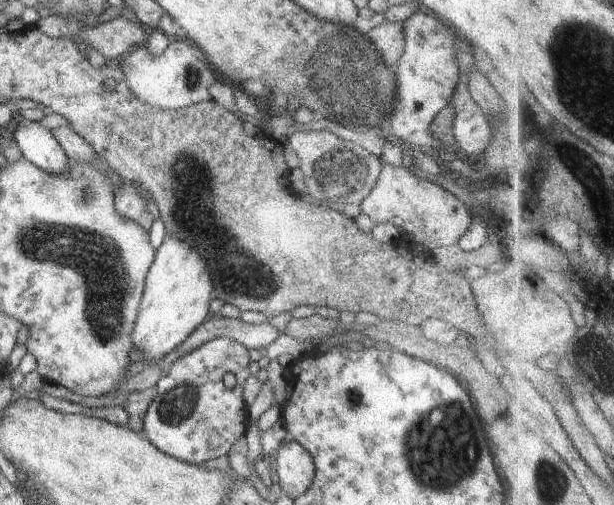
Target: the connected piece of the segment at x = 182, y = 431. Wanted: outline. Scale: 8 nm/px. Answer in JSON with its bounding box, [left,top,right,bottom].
[143,337,251,465]

